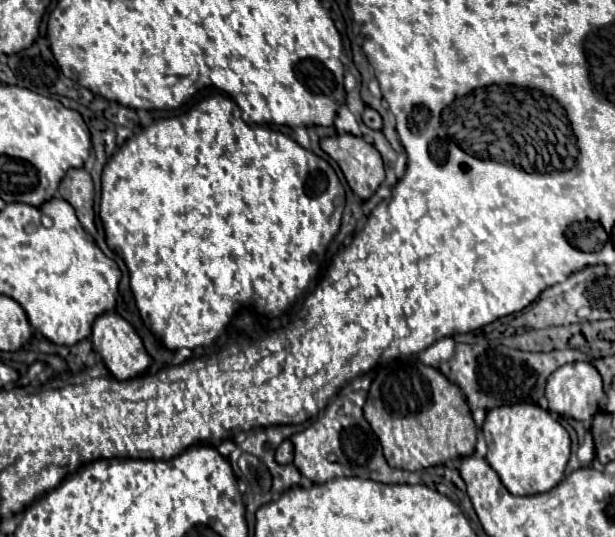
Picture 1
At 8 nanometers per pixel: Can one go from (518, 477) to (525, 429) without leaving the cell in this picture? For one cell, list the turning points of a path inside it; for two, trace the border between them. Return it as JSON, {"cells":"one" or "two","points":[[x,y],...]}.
{"cells":"one","points":[[514,456]]}

